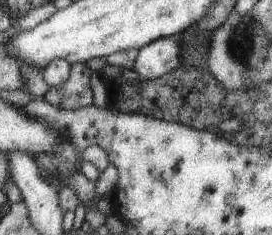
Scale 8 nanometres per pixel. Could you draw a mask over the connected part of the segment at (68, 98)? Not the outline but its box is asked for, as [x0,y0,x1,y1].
[43,61,93,110]

